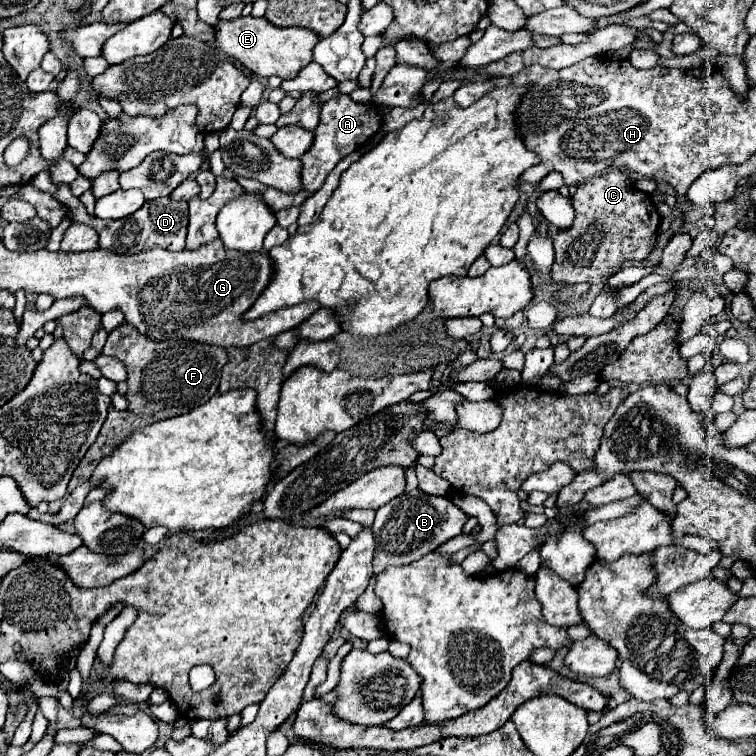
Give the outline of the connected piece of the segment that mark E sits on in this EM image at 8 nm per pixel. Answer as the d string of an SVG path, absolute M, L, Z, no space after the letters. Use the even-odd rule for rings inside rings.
M240 16L230 22L220 22L216 26L216 40L224 54L238 60L256 76L260 78L280 76L282 80L292 80L298 76L300 68L312 62L312 48L320 42L320 36L316 36L308 28L300 28L300 26L276 28L266 18Z

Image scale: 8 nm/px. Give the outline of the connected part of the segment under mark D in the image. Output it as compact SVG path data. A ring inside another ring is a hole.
M78 198L68 202L72 208L72 216L76 222L84 222L92 226L100 234L100 248L108 248L118 254L136 254L150 246L160 246L166 250L184 250L186 248L186 226L188 226L188 204L172 198L160 198L160 200L148 200L140 210L136 210L132 216L120 218L120 220L102 220L102 218L90 218L86 214L86 208Z

